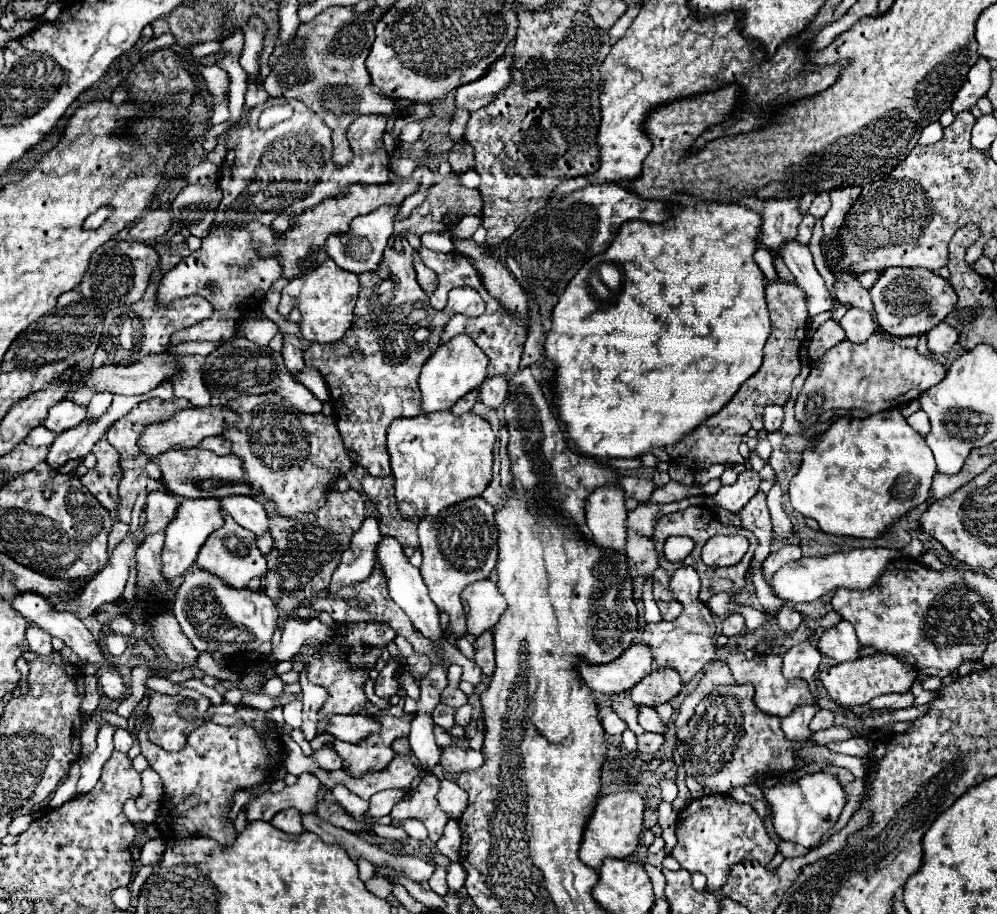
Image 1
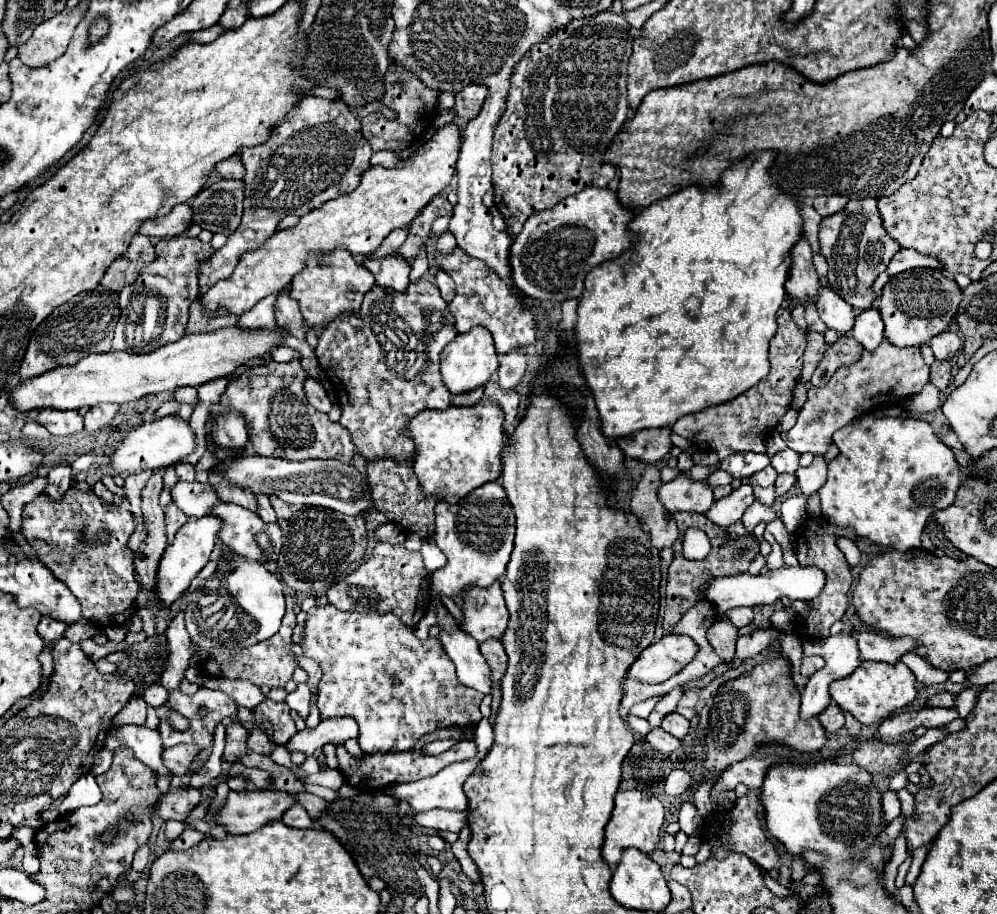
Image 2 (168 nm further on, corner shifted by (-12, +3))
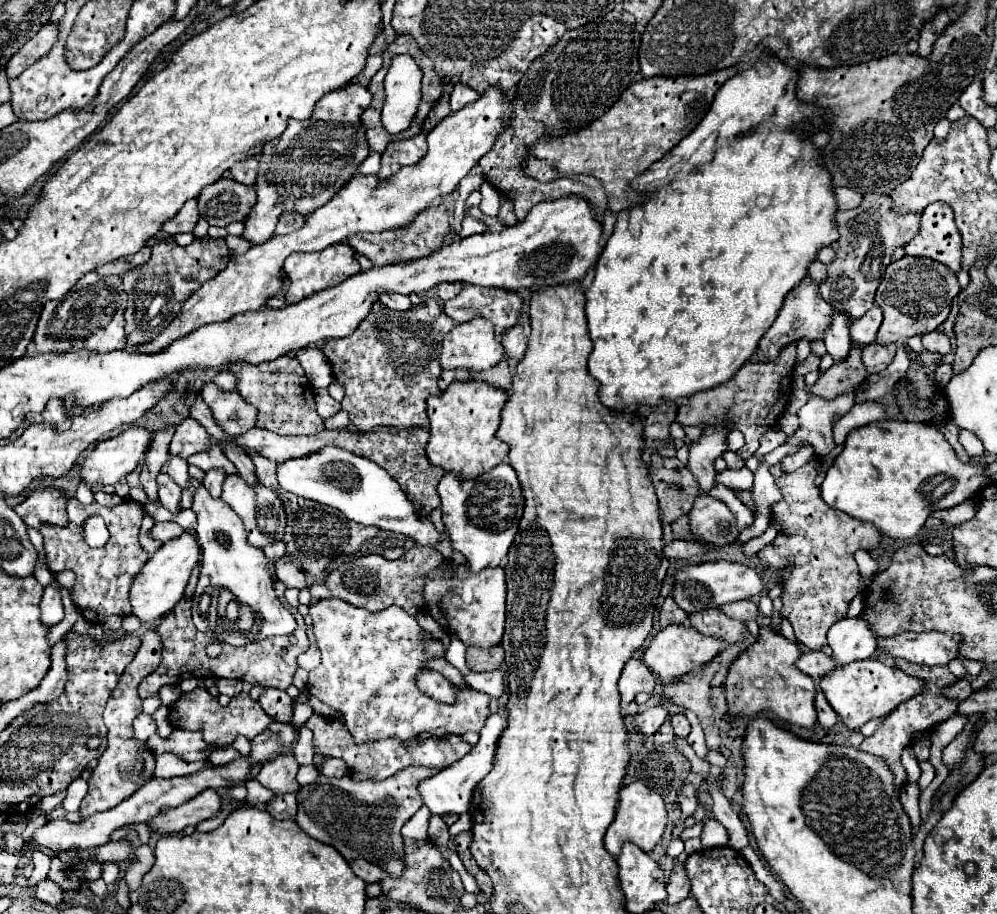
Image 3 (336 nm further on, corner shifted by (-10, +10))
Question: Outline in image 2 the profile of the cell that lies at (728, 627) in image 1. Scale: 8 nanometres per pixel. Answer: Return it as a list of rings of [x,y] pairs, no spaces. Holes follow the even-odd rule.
[[[737,608],[737,610],[729,610],[727,618],[729,618],[737,628],[749,626],[749,624],[753,624],[753,608]]]

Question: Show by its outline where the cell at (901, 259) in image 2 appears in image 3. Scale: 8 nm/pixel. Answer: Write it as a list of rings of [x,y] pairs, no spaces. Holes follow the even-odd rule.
[[[931,203],[921,215],[919,233],[907,243],[905,255],[929,257],[947,265],[953,273],[961,271],[961,235],[953,221],[953,211],[945,203]]]

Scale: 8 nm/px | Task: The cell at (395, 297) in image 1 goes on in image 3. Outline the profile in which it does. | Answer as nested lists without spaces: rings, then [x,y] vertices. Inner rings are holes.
[[[433,297],[407,311],[391,311],[383,303],[373,303],[371,315],[343,339],[329,339],[321,351],[329,359],[335,381],[345,387],[343,409],[359,433],[375,431],[377,427],[413,429],[429,427],[425,401],[431,395],[441,395],[437,385],[441,367],[439,353],[443,337],[455,327],[439,301]]]

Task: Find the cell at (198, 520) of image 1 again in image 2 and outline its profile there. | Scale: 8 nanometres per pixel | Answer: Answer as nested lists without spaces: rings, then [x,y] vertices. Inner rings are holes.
[[[203,516],[199,520],[187,522],[177,534],[175,540],[165,548],[161,562],[157,566],[157,578],[155,578],[155,594],[161,606],[171,606],[191,584],[193,576],[203,570],[203,566],[209,562],[211,550],[215,546],[217,534],[221,528],[221,520],[215,516]]]

